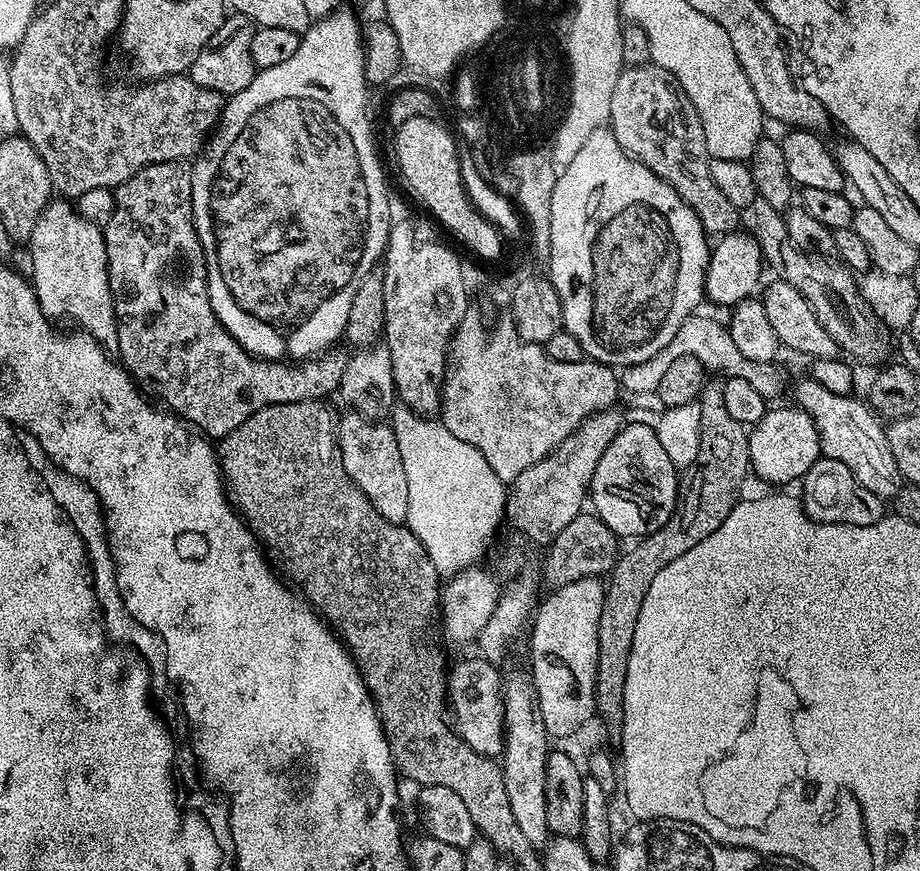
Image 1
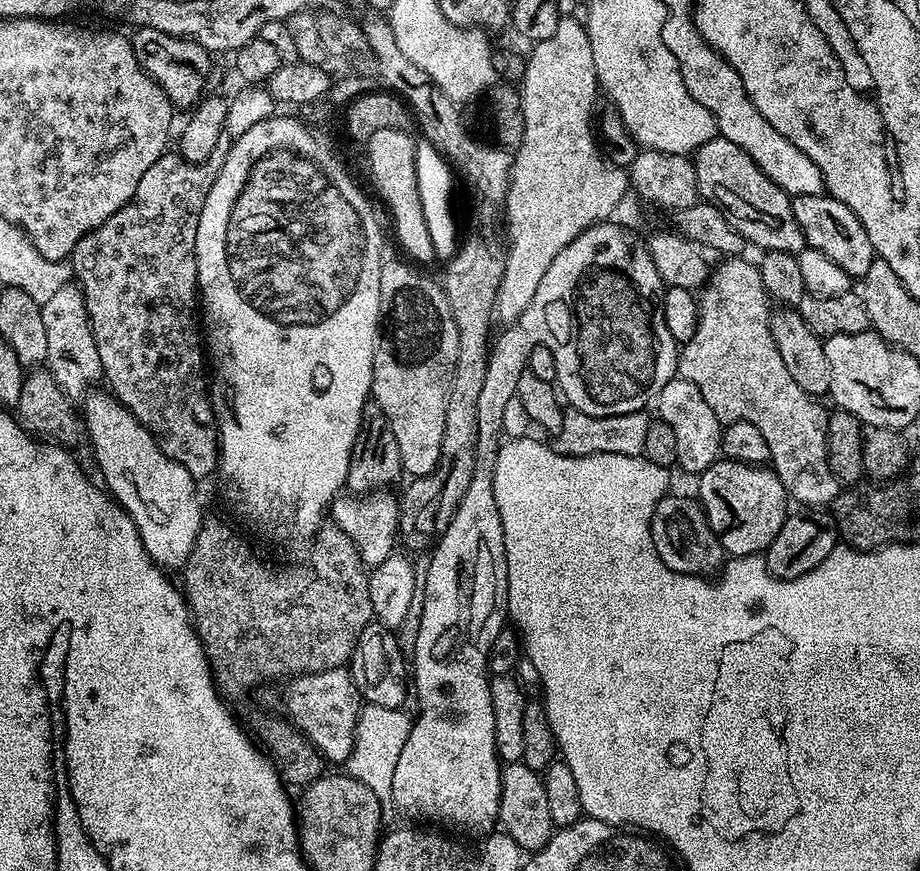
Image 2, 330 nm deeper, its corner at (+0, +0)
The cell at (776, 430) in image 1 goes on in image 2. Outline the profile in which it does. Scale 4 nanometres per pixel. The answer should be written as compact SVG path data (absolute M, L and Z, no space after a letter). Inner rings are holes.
M721 458L699 473L698 499L729 557L763 553L774 542L790 511L790 497L771 467Z

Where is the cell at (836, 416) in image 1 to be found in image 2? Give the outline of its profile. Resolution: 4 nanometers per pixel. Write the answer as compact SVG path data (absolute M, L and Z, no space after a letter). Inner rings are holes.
M724 258L721 264L711 269L708 277L707 287L699 293L698 303L700 305L700 321L698 322L698 330L694 330L694 338L690 338L690 342L683 345L678 352L678 372L681 377L690 382L694 382L694 386L698 386L698 390L702 390L702 398L706 398L706 402L710 405L710 410L714 410L714 414L725 425L732 424L736 421L744 421L753 423L758 428L759 433L766 438L766 443L770 448L770 467L776 473L778 479L782 482L782 486L787 490L789 497L793 501L796 500L800 506L828 506L832 501L840 495L842 485L837 480L835 474L830 470L828 465L828 451L826 450L826 426L828 425L828 412L823 408L819 399L813 398L810 394L806 394L806 390L802 390L802 386L798 386L798 382L794 382L794 378L790 378L790 370L786 370L786 365L782 363L782 354L778 354L778 346L774 346L774 338L772 332L768 328L770 319L770 302L766 297L764 288L762 287L762 278L760 277L759 267L755 263L752 264L745 258Z

